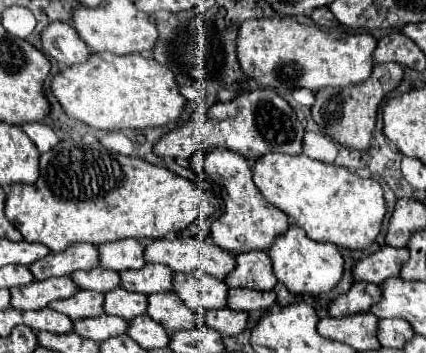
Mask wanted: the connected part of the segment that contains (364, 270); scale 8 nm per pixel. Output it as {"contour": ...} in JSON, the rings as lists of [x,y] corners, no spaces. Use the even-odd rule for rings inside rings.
{"contour":[[[385,246],[379,252],[355,262],[353,278],[355,282],[371,282],[381,286],[387,278],[399,276],[401,266],[409,260],[407,248],[391,248]]]}

